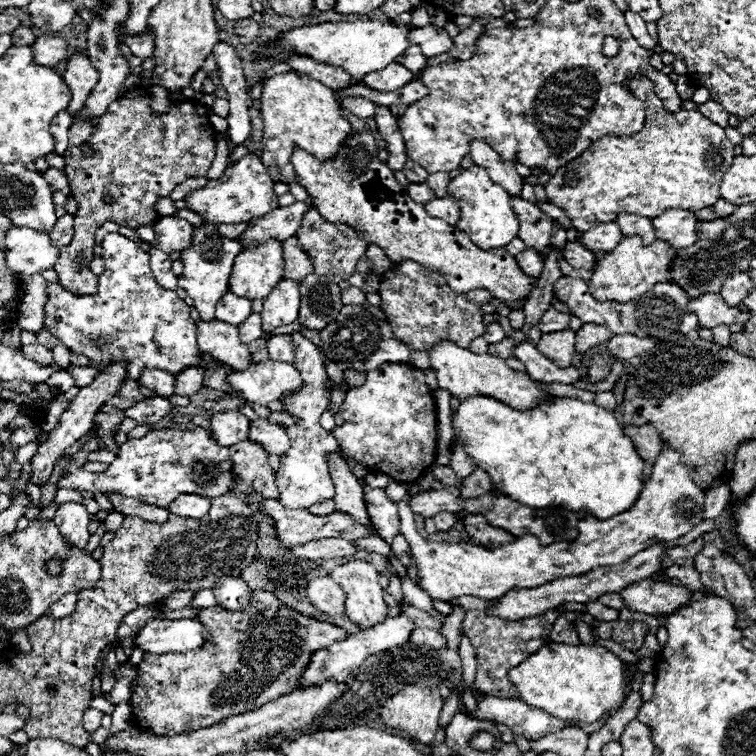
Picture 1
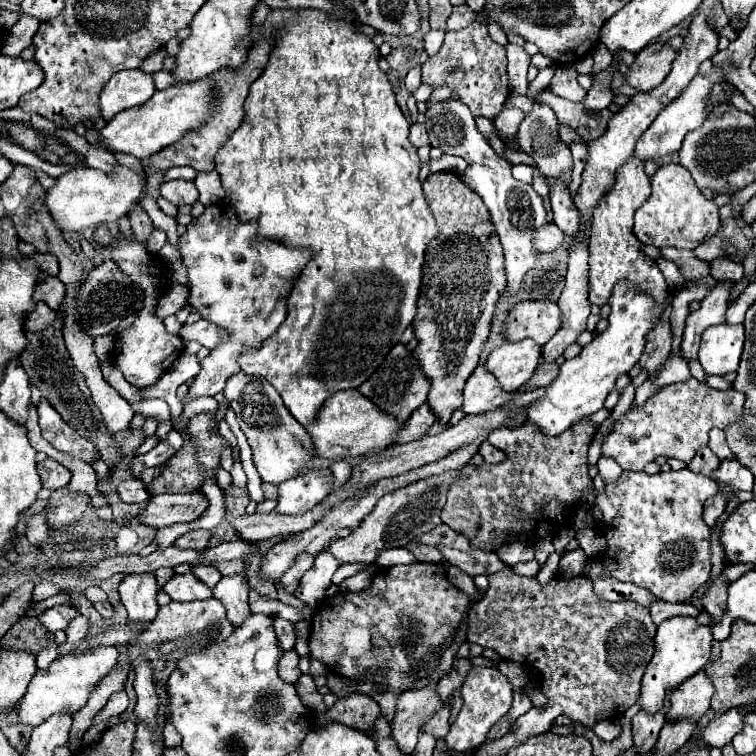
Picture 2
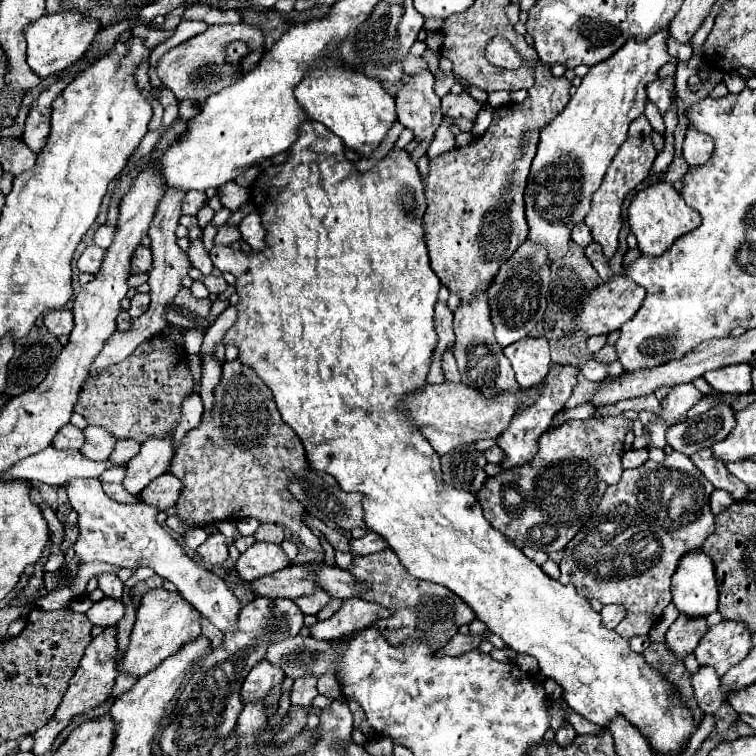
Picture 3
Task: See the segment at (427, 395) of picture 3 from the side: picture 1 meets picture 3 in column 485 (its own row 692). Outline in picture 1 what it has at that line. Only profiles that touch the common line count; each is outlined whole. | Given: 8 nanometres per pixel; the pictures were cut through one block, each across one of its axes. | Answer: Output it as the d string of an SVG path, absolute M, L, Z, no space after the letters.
M408 684L394 694L380 708L380 718L386 726L406 730L412 738L422 744L434 740L444 700L436 686Z

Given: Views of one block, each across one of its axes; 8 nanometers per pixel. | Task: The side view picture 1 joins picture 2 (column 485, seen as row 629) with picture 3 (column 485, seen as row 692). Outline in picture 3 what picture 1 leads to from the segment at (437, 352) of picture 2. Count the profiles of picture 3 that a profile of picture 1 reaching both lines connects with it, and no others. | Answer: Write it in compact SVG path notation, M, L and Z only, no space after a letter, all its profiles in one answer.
M540 60L534 62L534 80L524 102L496 108L492 126L478 140L430 160L424 240L432 270L460 300L474 298L476 292L490 286L500 266L526 240L524 188L536 156L540 130L568 106L572 88L572 80L552 76L550 66Z

